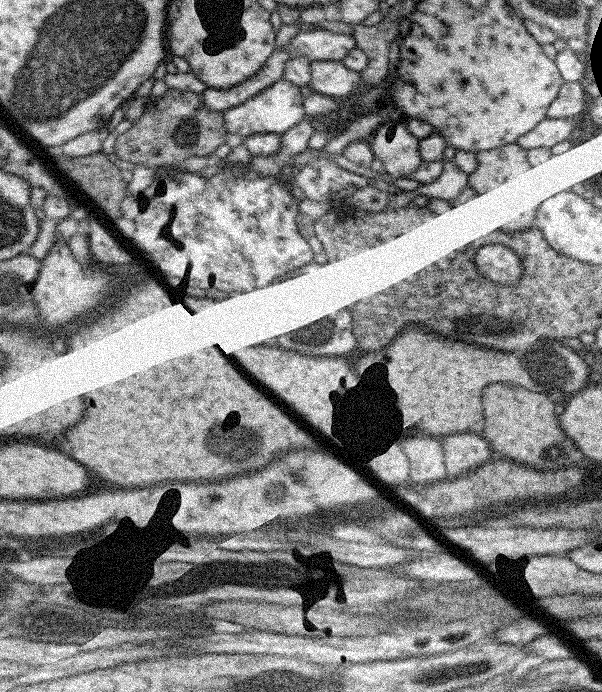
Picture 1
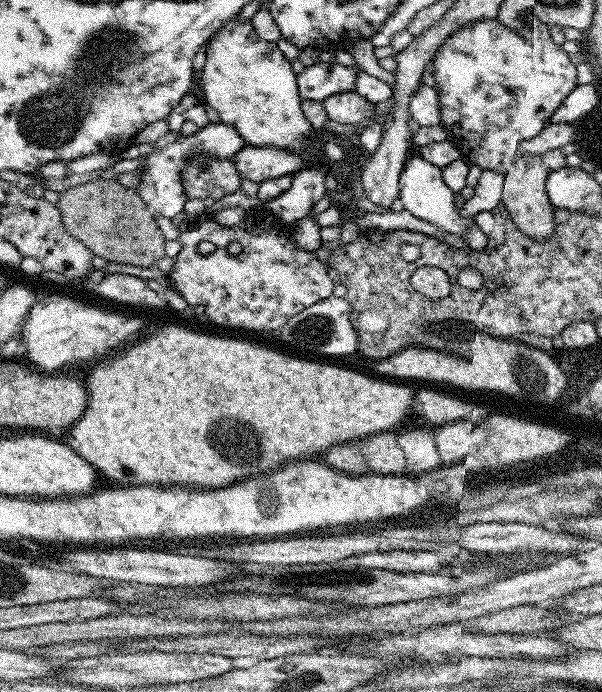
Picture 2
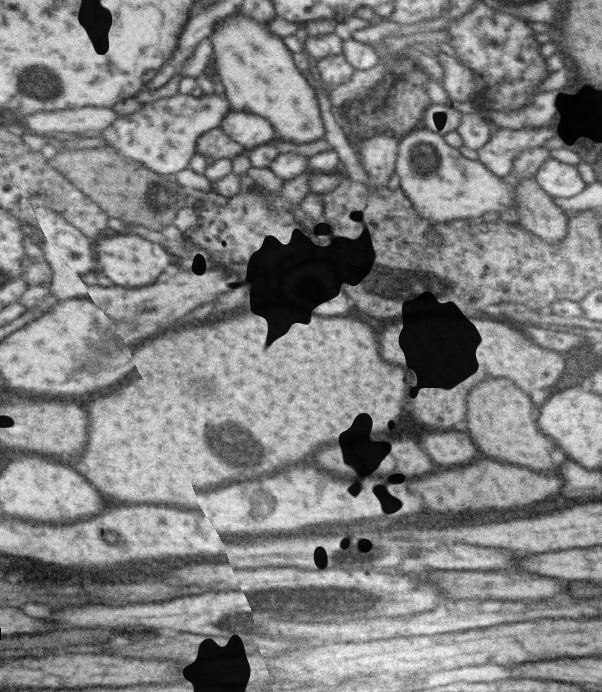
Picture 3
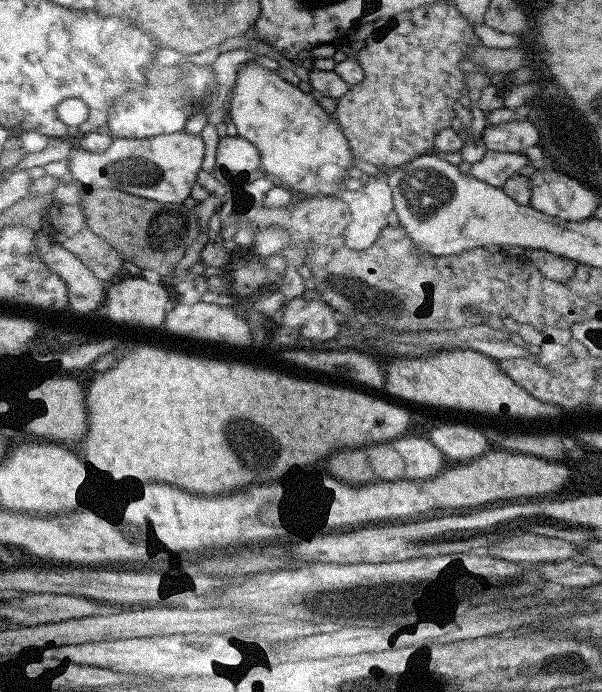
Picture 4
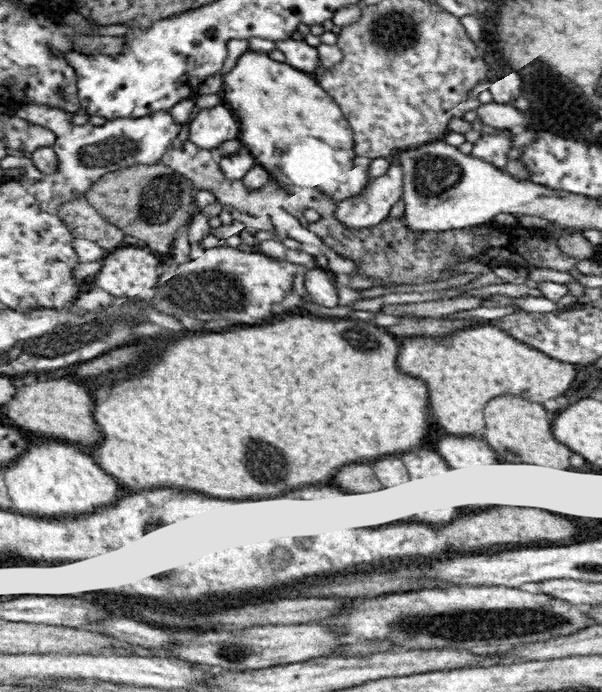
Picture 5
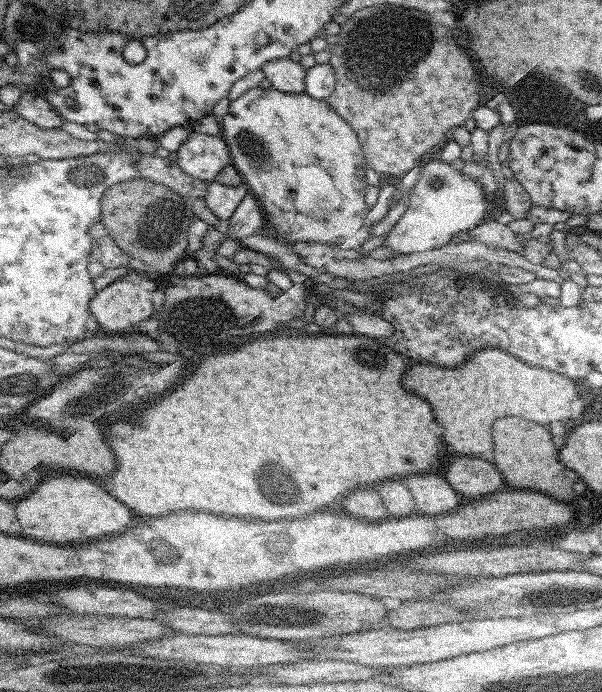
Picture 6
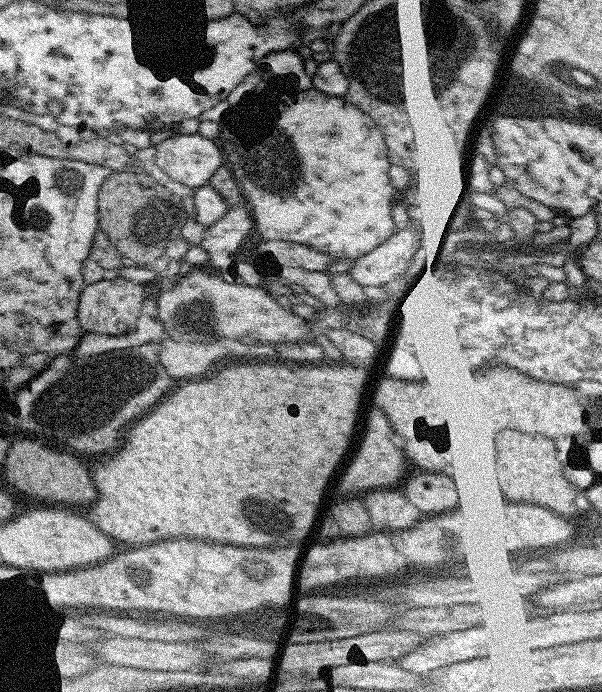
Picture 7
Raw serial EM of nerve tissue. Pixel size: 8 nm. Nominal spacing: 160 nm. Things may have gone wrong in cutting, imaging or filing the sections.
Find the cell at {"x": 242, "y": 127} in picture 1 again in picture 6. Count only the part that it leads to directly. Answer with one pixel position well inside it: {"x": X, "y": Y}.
{"x": 203, "y": 156}

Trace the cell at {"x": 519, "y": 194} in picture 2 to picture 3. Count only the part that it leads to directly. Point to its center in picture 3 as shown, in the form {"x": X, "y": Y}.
{"x": 536, "y": 213}

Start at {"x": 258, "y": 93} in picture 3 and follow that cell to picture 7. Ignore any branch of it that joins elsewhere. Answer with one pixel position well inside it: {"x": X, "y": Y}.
{"x": 314, "y": 167}

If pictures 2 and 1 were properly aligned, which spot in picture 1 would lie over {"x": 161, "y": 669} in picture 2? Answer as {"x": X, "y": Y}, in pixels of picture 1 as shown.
{"x": 181, "y": 655}

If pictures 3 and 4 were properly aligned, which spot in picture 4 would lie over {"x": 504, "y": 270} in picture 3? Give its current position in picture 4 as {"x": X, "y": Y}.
{"x": 507, "y": 300}

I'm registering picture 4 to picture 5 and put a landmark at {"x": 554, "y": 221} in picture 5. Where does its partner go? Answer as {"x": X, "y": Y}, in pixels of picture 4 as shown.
{"x": 543, "y": 250}

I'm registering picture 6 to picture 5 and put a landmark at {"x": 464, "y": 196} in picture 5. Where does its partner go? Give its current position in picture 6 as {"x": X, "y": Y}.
{"x": 467, "y": 200}

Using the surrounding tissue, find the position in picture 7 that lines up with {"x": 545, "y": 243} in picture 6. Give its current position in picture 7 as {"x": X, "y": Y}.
{"x": 554, "y": 244}

